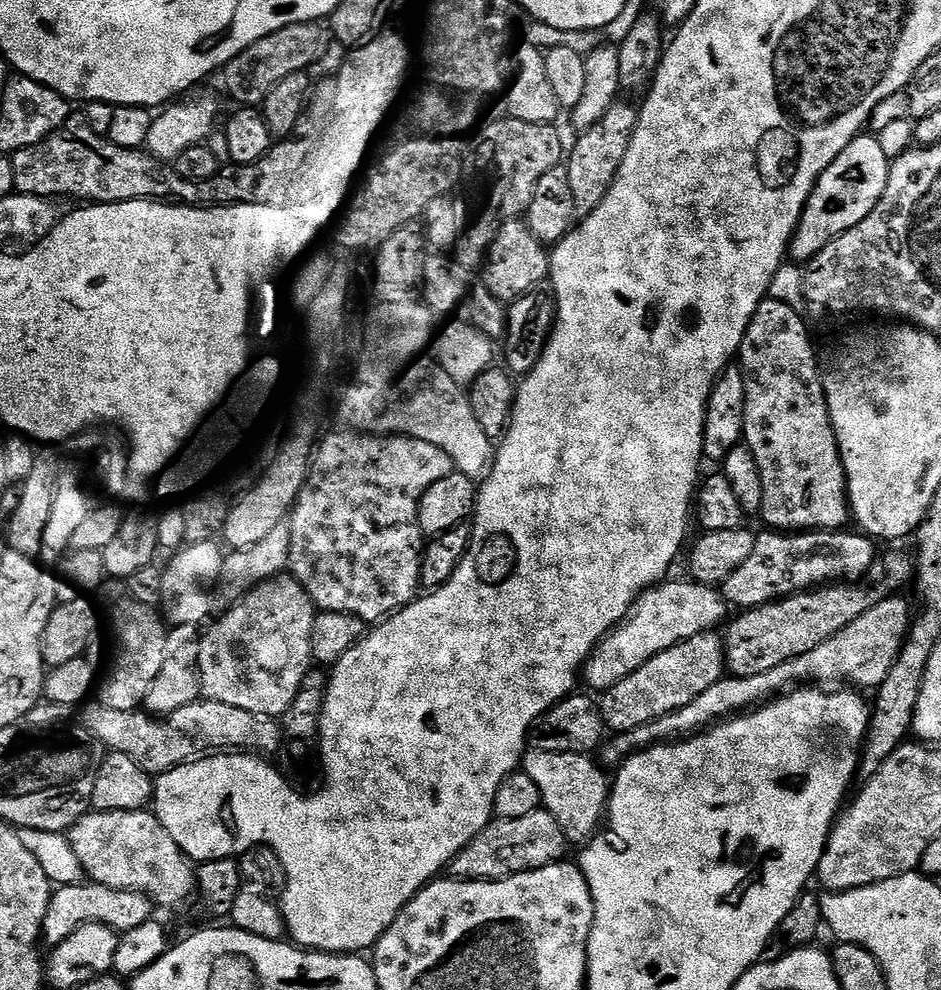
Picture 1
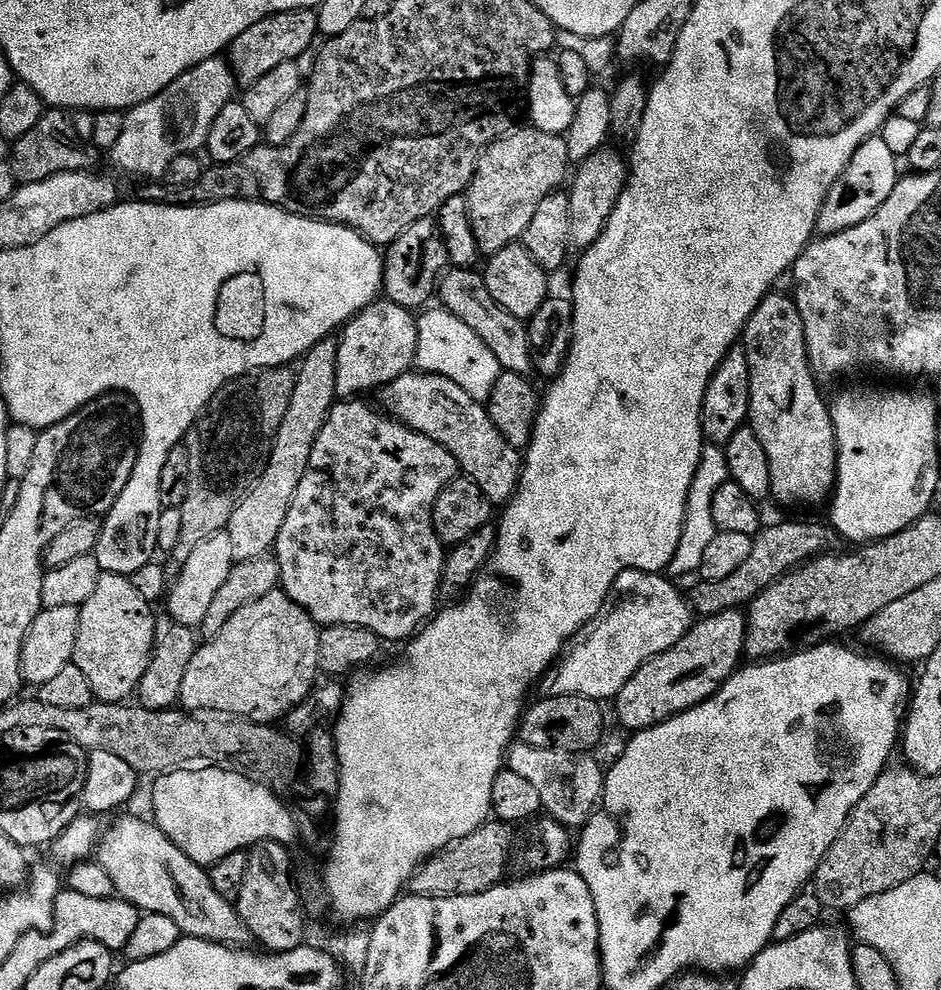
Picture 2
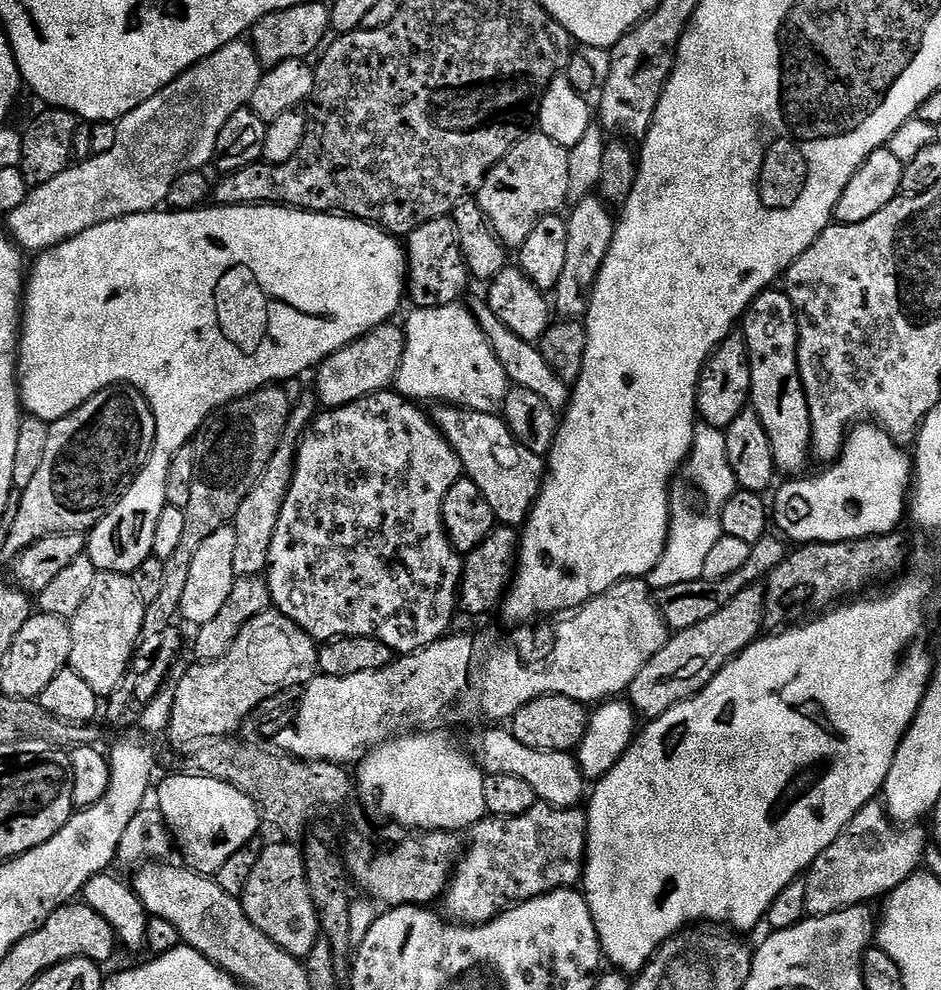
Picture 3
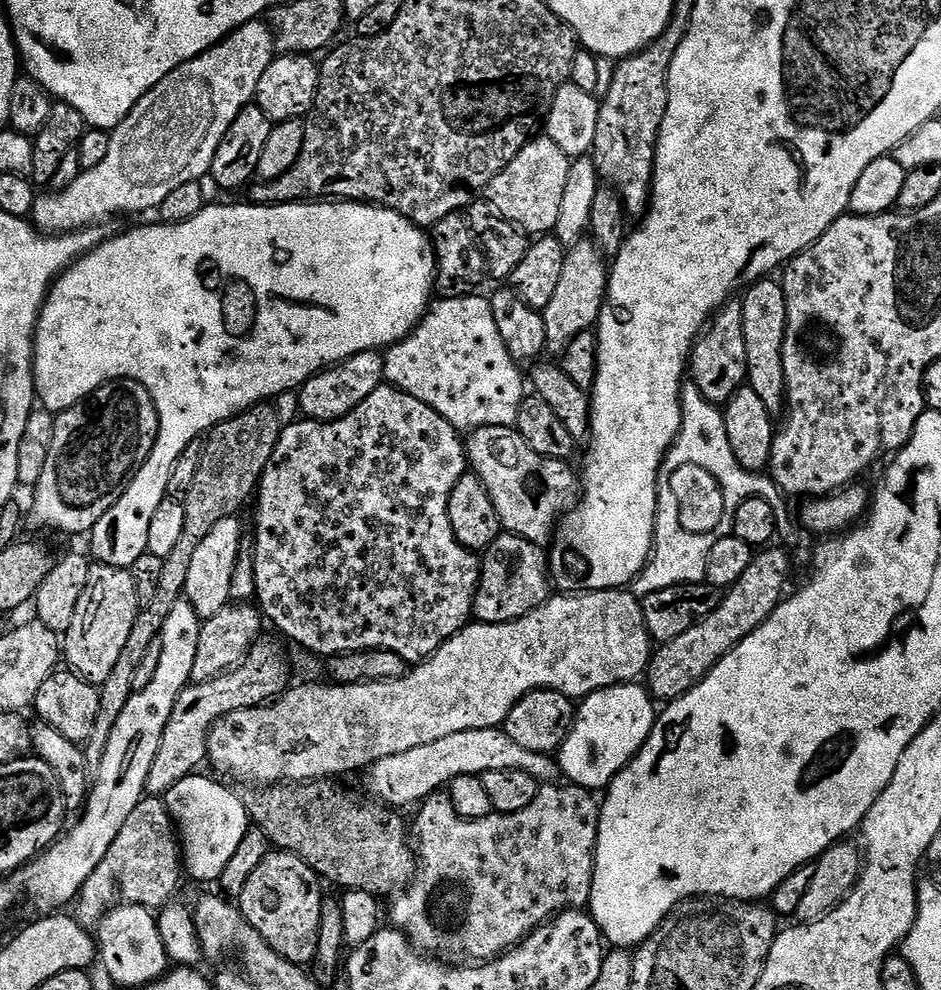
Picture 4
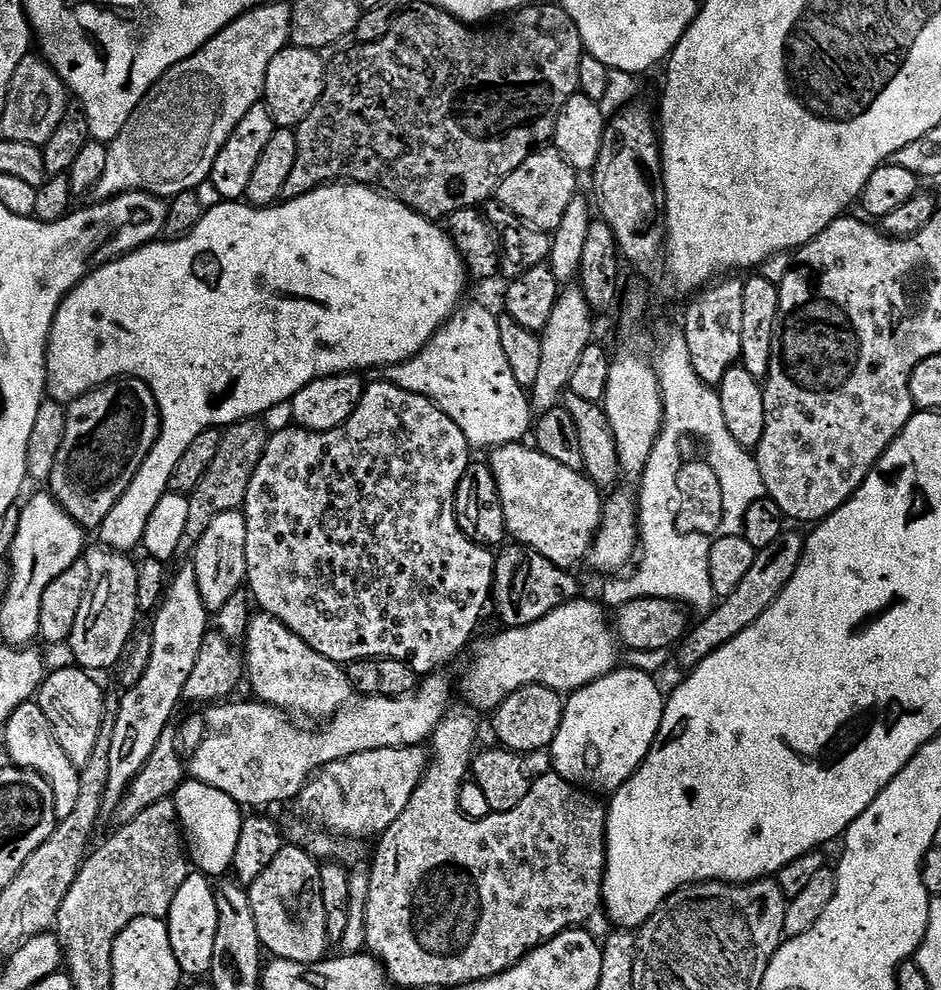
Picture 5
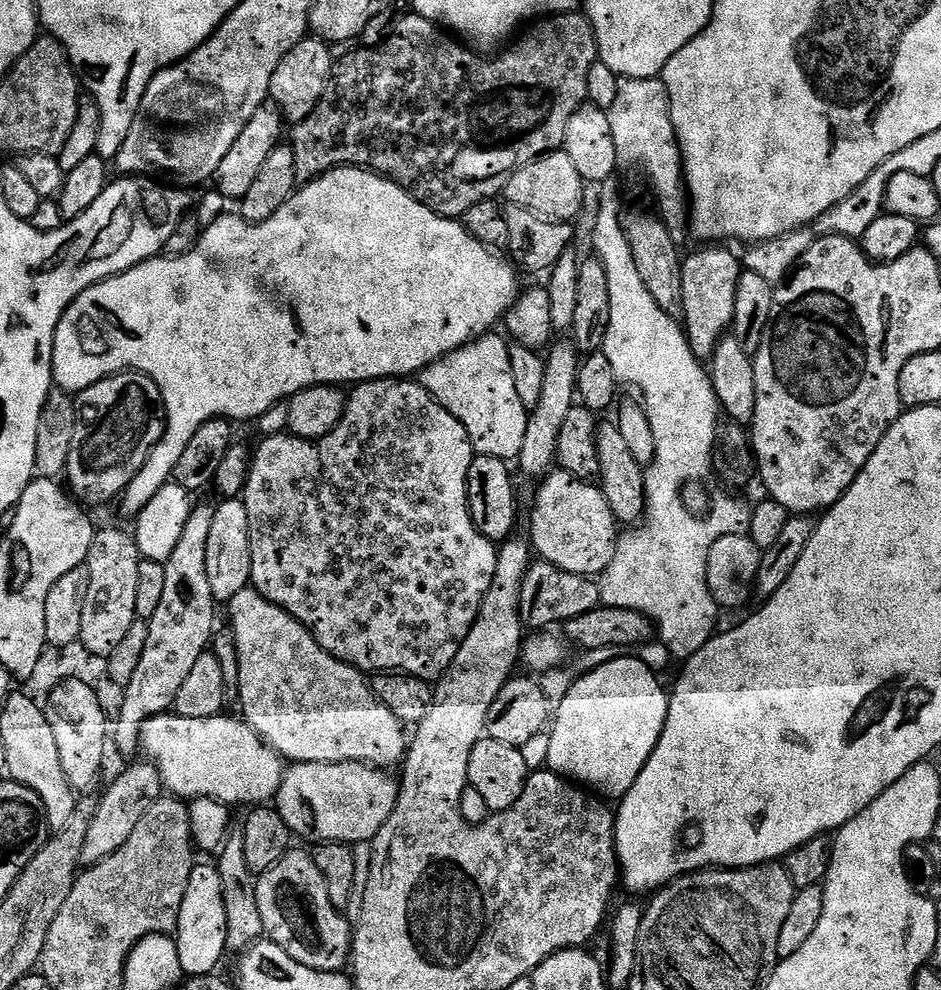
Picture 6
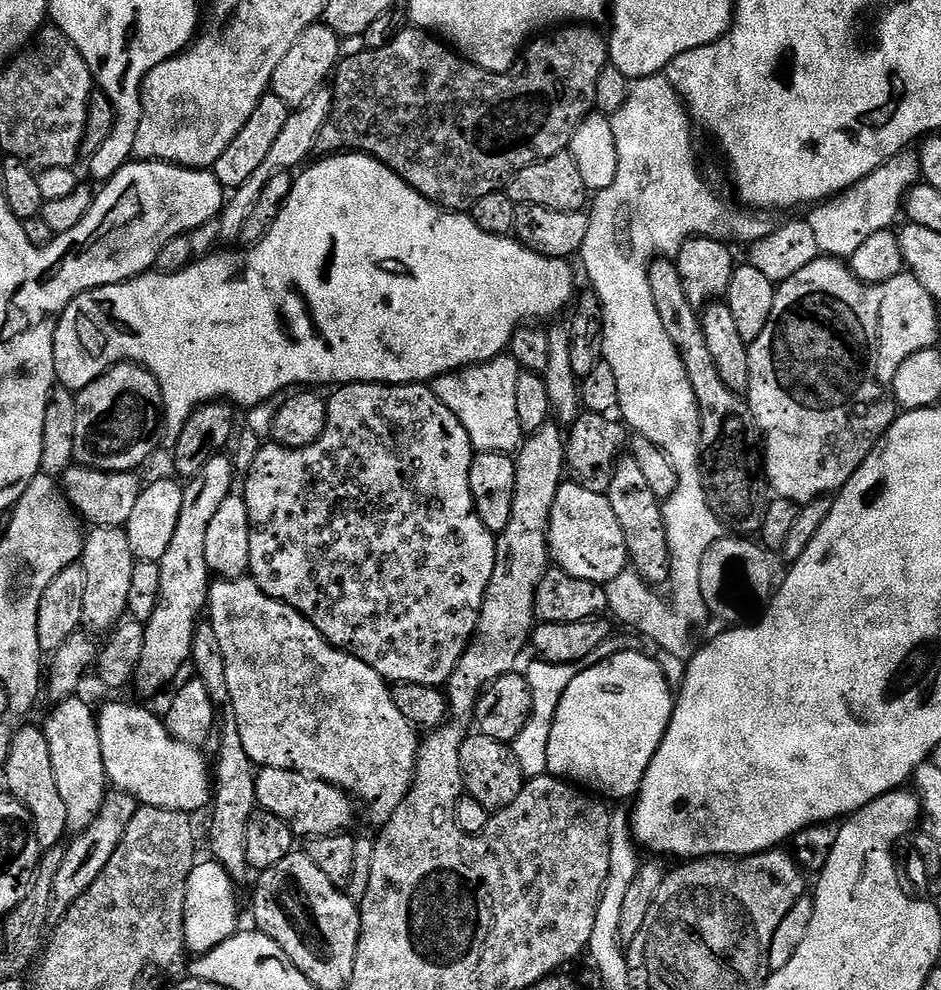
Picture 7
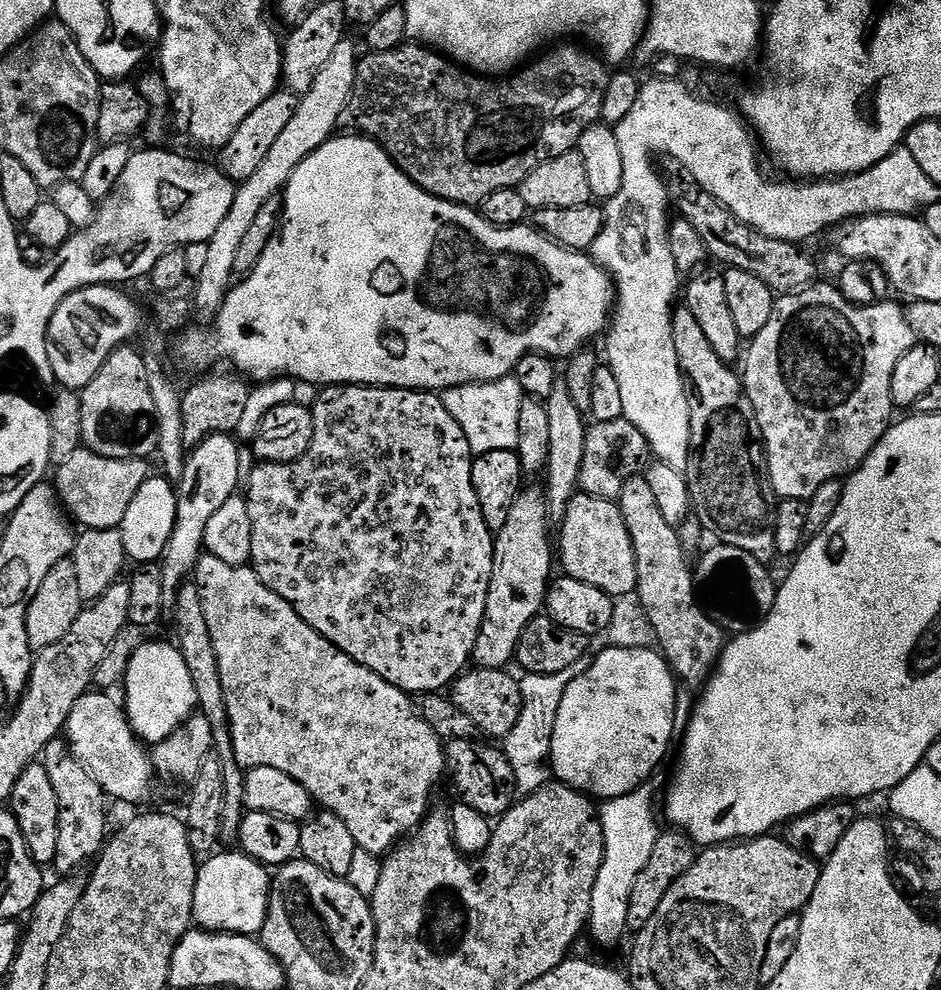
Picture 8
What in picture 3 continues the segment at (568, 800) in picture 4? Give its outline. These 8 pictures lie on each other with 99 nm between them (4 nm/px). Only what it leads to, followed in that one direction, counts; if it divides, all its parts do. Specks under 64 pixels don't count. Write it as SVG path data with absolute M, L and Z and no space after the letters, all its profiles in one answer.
M538 802L530 810L526 810L526 814L518 814L517 816L488 816L472 825L469 839L466 844L466 851L461 855L459 864L456 865L455 872L452 873L452 879L448 881L448 890L442 897L442 912L449 921L465 926L474 924L485 924L490 922L501 912L505 912L507 908L511 908L514 904L521 904L530 898L542 895L543 892L553 892L559 888L570 888L581 883L584 874L584 865L586 863L586 853L590 848L590 816L587 811L583 812L583 807L575 808L555 808L549 804Z

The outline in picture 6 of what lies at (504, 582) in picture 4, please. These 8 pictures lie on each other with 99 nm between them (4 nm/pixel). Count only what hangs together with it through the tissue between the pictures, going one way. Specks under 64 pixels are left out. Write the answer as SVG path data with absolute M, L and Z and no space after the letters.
M537 559L529 566L520 595L520 617L524 619L529 629L548 630L556 626L552 624L563 626L569 620L582 614L590 614L590 610L599 607L601 607L600 586L593 577L570 574L541 559Z

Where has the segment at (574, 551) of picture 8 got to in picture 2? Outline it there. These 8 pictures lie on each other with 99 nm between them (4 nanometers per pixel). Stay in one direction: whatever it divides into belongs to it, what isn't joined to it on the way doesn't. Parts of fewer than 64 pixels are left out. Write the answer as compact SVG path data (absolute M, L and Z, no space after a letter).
M413 370L394 378L394 382L383 385L383 392L383 411L399 424L404 424L410 430L438 442L438 446L450 450L450 454L454 454L456 459L457 469L480 487L482 494L486 494L486 498L493 506L503 506L511 500L520 481L522 452L521 449L510 446L510 442L506 442L506 438L498 430L498 426L494 426L494 422L490 422L488 409L481 401L470 398L470 394L466 394L466 390L462 390L462 386L450 382L450 378L442 378L419 370Z

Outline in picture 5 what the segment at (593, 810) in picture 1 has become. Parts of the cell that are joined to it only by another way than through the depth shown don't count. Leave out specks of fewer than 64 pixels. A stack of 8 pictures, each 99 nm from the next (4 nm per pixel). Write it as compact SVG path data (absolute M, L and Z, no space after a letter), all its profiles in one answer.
M417 746L414 748L383 748L382 750L366 750L362 754L354 754L345 760L330 762L324 768L321 768L320 771L317 772L307 784L305 784L298 797L298 805L300 804L301 810L305 812L303 815L307 817L313 825L319 826L335 835L347 836L349 838L369 838L368 836L373 836L373 838L379 837L387 830L387 828L392 827L392 823L396 821L398 814L402 814L402 810L406 810L406 806L410 802L410 798L414 794L414 790L418 785L420 785L420 779L424 777L424 772L428 769L429 759L429 753L425 751L423 747Z

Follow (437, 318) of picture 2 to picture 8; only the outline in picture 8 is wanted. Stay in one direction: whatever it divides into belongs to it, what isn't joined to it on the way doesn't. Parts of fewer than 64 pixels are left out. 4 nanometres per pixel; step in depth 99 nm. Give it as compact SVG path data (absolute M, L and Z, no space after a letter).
M515 375L503 376L500 380L463 384L443 389L442 399L446 410L450 410L450 418L462 426L462 434L466 434L466 442L470 442L470 450L476 455L490 454L490 450L516 451L518 446L518 409L524 401L522 386L518 386Z

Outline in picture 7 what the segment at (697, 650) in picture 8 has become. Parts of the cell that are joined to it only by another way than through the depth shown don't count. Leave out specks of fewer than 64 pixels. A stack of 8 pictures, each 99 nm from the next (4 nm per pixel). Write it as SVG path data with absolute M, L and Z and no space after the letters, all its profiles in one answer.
M630 454L616 461L616 470L607 490L608 501L622 526L622 538L626 538L626 550L631 567L650 586L667 585L672 575L672 551L668 541L668 531L664 521L664 509L661 497L656 497L658 488L648 481L649 469L638 466Z

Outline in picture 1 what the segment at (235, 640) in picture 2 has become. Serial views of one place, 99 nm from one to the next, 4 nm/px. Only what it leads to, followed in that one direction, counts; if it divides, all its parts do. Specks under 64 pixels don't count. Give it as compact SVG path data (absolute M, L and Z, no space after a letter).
M291 574L273 576L250 590L237 604L207 625L200 638L200 691L203 699L226 702L226 706L238 706L238 710L250 710L250 714L266 714L283 717L290 710L294 698L298 698L302 682L313 671L310 634L314 630L317 607L310 594Z

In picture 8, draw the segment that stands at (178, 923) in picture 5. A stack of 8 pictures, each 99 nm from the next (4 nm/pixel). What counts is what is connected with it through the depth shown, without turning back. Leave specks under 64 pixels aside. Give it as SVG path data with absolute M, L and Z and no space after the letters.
M242 851L219 852L209 855L205 859L209 860L199 865L194 886L193 921L209 932L255 937L264 929L268 913L269 869Z

